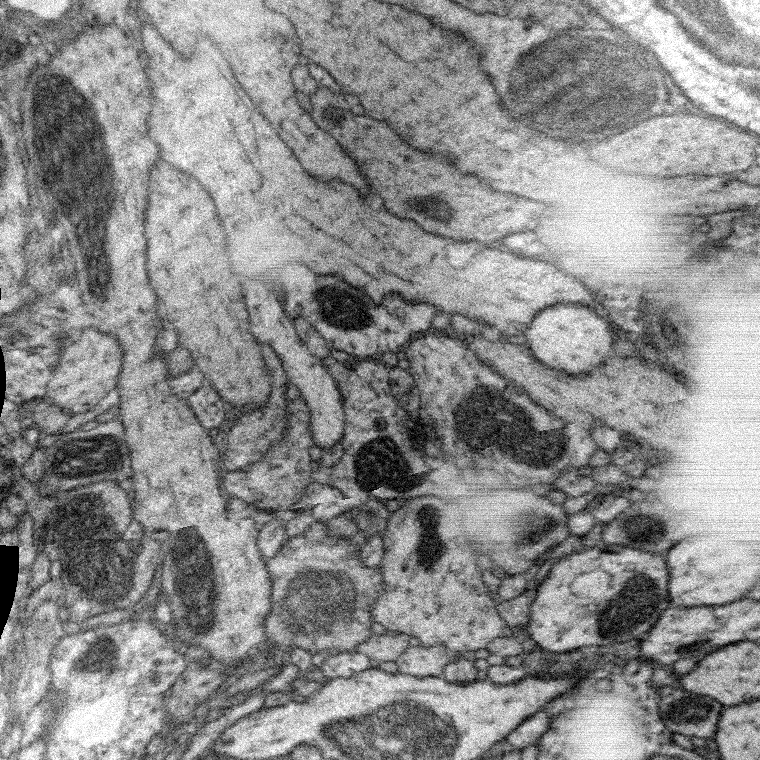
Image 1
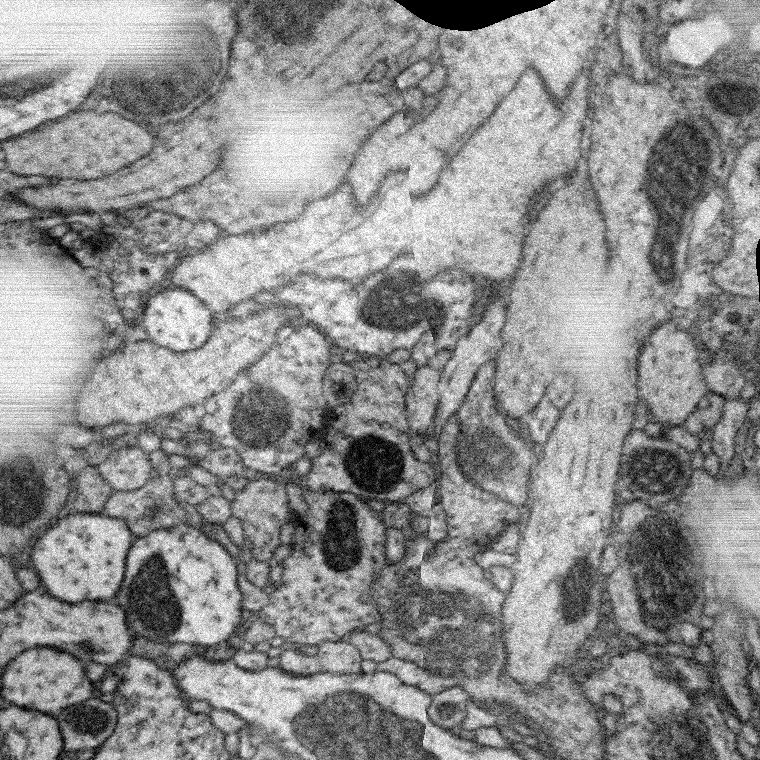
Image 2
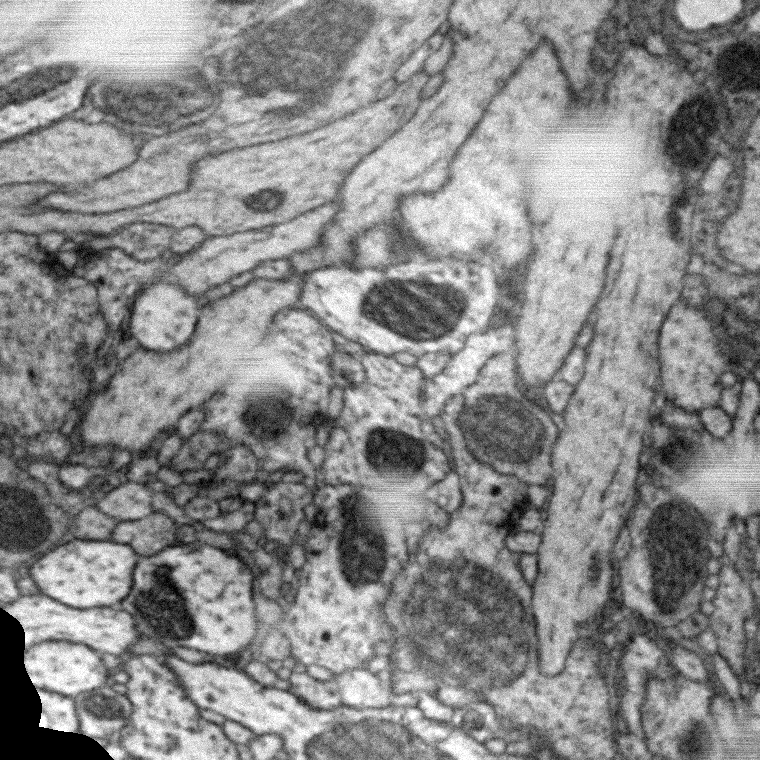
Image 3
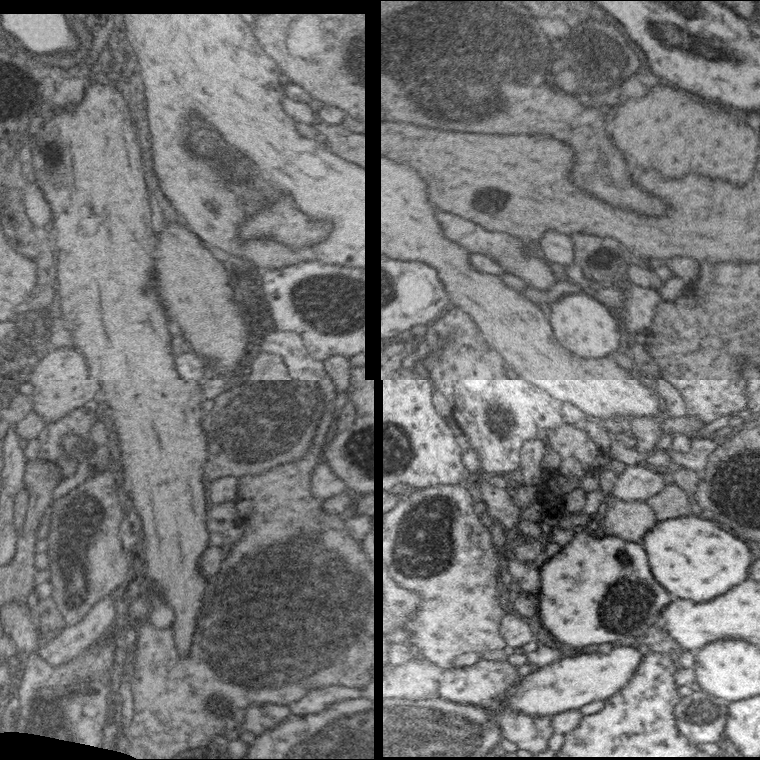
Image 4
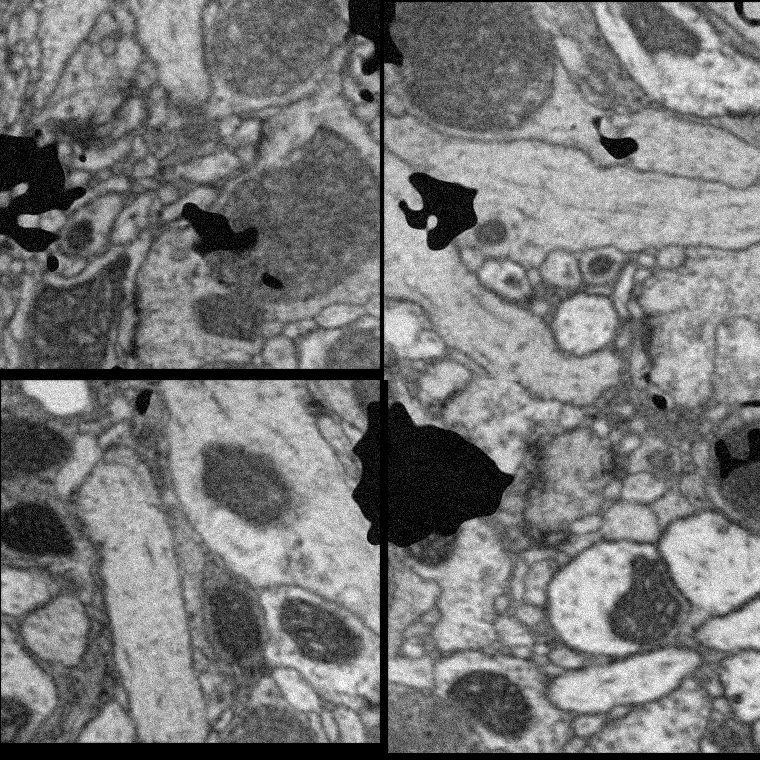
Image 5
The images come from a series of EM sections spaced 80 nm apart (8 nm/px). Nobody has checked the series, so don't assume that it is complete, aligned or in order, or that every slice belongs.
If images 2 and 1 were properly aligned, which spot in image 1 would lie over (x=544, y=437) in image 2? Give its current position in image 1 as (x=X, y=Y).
(x=207, y=417)

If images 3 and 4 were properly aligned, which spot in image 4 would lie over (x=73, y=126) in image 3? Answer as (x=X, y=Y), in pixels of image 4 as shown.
(x=665, y=99)

